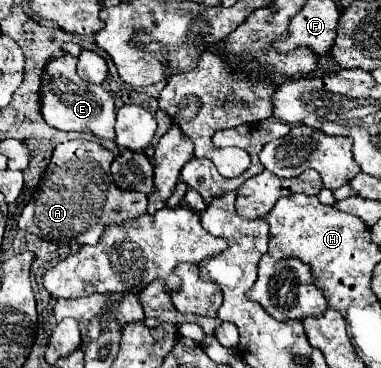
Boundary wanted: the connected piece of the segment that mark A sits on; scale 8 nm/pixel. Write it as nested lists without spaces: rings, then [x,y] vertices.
[[[72,139],[72,141],[58,143],[52,153],[52,161],[50,161],[48,169],[42,175],[40,185],[36,187],[32,199],[28,201],[22,215],[18,217],[18,227],[28,233],[38,235],[40,239],[56,243],[56,245],[96,245],[108,225],[124,225],[124,221],[130,221],[130,217],[134,219],[134,217],[140,217],[142,213],[146,213],[148,199],[144,193],[120,191],[112,183],[112,179],[110,179],[112,159],[114,159],[114,155],[96,141]]]

